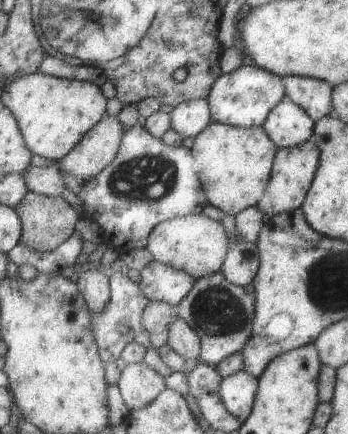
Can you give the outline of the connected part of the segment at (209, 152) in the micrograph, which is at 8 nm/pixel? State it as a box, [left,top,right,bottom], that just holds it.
[191,122,277,217]

